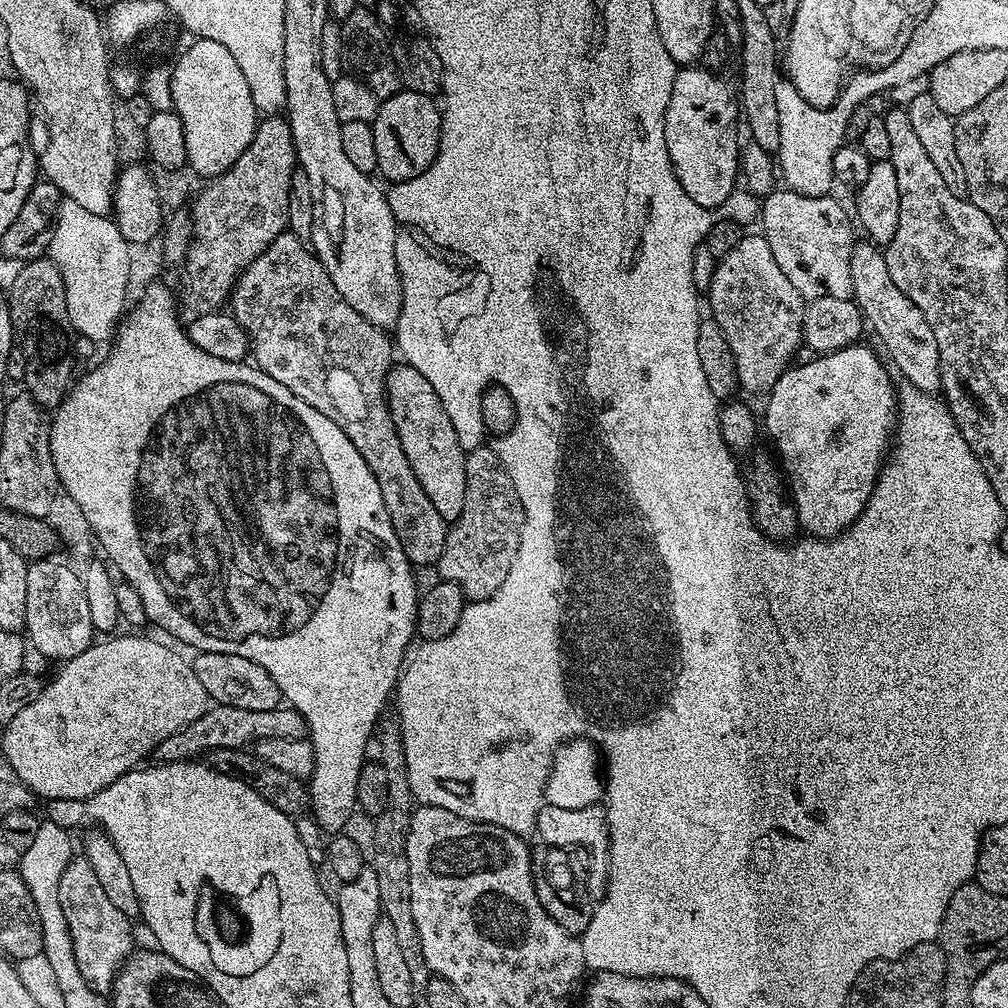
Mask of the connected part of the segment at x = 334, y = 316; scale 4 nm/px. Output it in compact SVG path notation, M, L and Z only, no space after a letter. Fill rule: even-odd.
M287 230L278 234L278 238L274 238L274 242L270 242L270 246L266 246L250 266L246 266L232 289L231 304L230 315L248 335L250 356L255 367L261 368L265 376L274 378L274 382L282 382L282 386L286 386L297 400L326 414L326 418L330 418L330 422L337 424L342 434L354 442L354 450L362 454L366 466L370 466L374 478L378 478L378 490L382 490L386 514L390 514L394 534L398 534L398 542L402 542L408 561L414 566L439 565L449 525L442 514L434 510L434 502L426 498L426 490L422 490L422 482L418 482L418 474L414 474L414 466L410 466L410 458L406 458L406 450L402 450L402 438L398 438L394 418L388 409L388 372L394 366L393 337L385 329L374 326L374 322L366 322L366 318L362 318L362 314L358 314L358 310L354 310L354 306L334 290L334 282L330 282L330 274L326 274L315 252Z

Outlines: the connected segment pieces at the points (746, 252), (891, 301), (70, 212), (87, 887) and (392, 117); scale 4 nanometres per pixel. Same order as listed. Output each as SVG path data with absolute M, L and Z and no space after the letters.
M763 234L745 235L725 256L719 257L714 270L714 282L706 293L706 304L707 307L708 304L712 307L711 319L718 322L718 326L726 334L726 342L730 342L734 362L738 366L741 389L745 393L763 393L771 389L783 372L797 359L796 351L802 348L806 301L798 294L798 290L794 290L794 282L790 282L790 278L782 274L782 266L774 262L774 250L770 250L770 242Z
M871 242L853 243L850 258L850 278L852 279L852 296L864 314L864 319L874 331L880 335L884 348L888 351L887 359L896 363L896 368L909 384L915 384L923 392L933 394L941 391L940 359L938 358L938 338L934 338L934 330L930 330L930 322L898 290L894 278L890 278L890 266L886 266L883 251Z
M60 201L47 255L58 266L66 286L66 306L73 333L97 342L111 341L126 312L130 250L115 219L90 214L78 202Z
M73 858L66 866L62 882L58 882L58 902L62 902L62 914L66 914L66 926L74 942L74 956L78 970L82 970L82 978L86 978L97 992L107 993L115 985L125 960L134 951L133 921L111 904L94 874L94 866L83 858Z
M401 90L381 100L378 114L371 123L379 175L384 175L388 182L399 182L418 178L418 174L425 172L440 149L441 115L437 101L426 94Z

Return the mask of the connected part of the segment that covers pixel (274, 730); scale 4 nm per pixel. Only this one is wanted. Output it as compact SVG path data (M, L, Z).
M216 704L209 706L202 718L194 718L194 722L190 722L190 726L186 726L178 734L170 734L170 738L166 738L156 748L154 756L162 764L192 762L215 748L243 749L262 738L303 740L307 731L302 714L298 714L298 710L291 706L277 706L274 710L238 710L238 706Z

